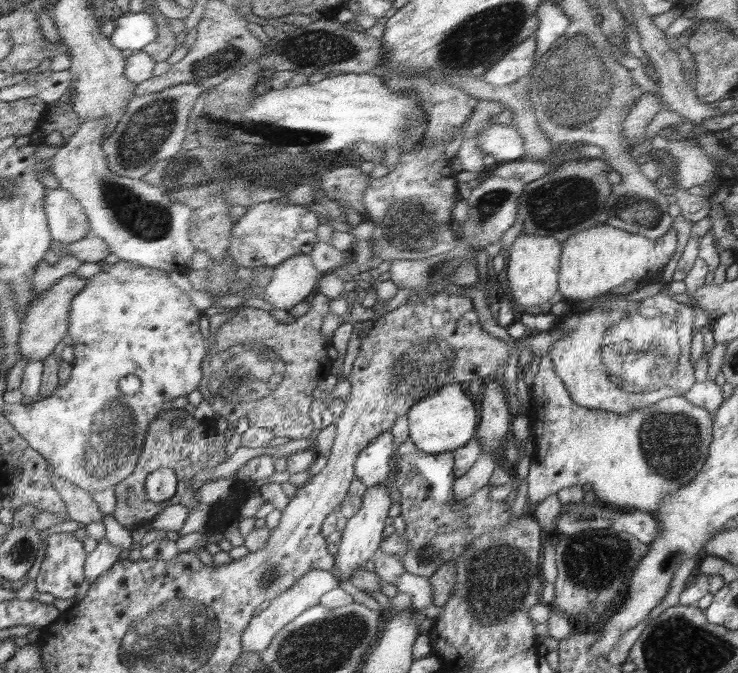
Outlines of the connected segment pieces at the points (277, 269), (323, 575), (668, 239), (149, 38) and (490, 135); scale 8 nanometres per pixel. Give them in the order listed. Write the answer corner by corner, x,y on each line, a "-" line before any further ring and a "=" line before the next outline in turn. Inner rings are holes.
310,254
292,256
290,259
285,260
284,263
273,267
271,281
263,288
264,294
262,294
262,298
269,302
272,308
290,311
298,302
302,302
304,298
308,298
314,292
316,284
319,284
320,277
321,272
318,272
318,269
312,264
=
315,570
306,576
302,576
292,588
288,588
288,591
284,592
283,595
273,599
270,606
262,610
259,615
251,620
250,626
243,634
243,651
262,653
265,649
268,649
282,628
286,627
288,623
291,623
304,611
317,606
320,600
327,595
328,592
338,588
339,584
338,579
327,570
=
609,222
577,232
562,243
562,267
559,271
558,288
562,296
561,302
584,305
584,302
612,292
630,280
649,282
662,272
662,268
674,256
676,240
677,234
673,228
662,238
650,240
647,236
616,228
=
128,12
122,16
116,17
116,29
112,32
112,45
123,50
142,51
148,44
151,44
159,36
158,26
155,20
145,12
=
490,124
483,130
479,130
477,141
485,154
493,156
496,161
520,161
527,156
525,140
512,125

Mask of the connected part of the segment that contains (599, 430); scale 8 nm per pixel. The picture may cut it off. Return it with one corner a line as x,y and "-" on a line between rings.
542,357
538,372
533,378
529,410
526,413
532,427
531,436
536,445
529,473
527,499
532,504
542,502
548,496
558,494
563,488
592,484
597,502
626,512
656,513
665,496
675,494
697,478
709,458
712,443
712,412
692,404
683,395
672,396
630,414
614,414
604,410
588,410
572,400
567,385
555,372
554,362

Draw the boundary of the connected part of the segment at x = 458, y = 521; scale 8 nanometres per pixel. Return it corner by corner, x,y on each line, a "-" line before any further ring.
406,439
397,448
394,484
400,490
400,516
406,523
403,538
410,543
410,550
401,554
401,564
405,572
428,578
444,563
456,562
468,545
480,535
508,525
510,510
505,500
490,499
490,491
495,487
488,483
467,496
463,501
455,501
456,472
454,452
440,454
421,450
413,440

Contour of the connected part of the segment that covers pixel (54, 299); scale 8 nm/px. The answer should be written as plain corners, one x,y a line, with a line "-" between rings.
75,273
64,275
54,286
39,294
31,302
19,340
20,358
28,358
29,362
34,362
35,360
43,361
52,355
54,348
70,331
71,300
83,290
86,283
86,278

